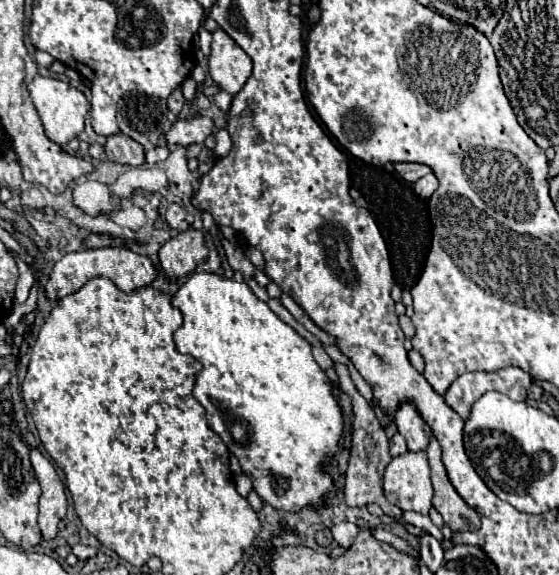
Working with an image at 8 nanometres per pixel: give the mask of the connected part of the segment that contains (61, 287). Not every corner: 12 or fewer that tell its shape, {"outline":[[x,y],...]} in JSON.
{"outline":[[125,247],[67,253],[45,297],[57,301],[93,277],[131,293],[155,279],[147,257]]}

